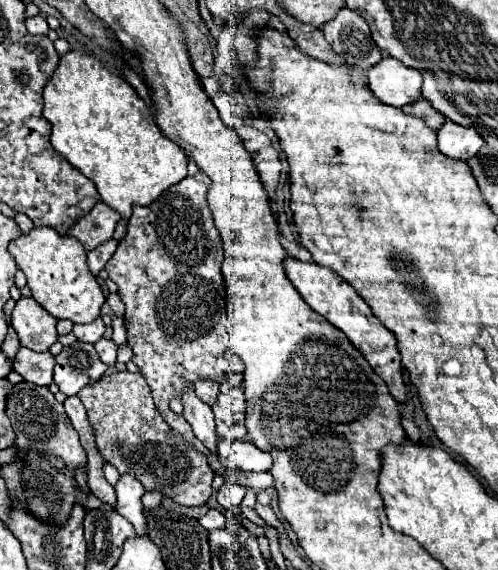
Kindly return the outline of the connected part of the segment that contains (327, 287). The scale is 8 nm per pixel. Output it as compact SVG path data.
M285 257L283 269L285 269L285 275L289 277L289 281L295 285L295 289L301 293L301 297L309 303L309 307L313 311L317 311L319 315L323 315L329 323L333 323L337 329L341 329L349 337L349 341L369 361L373 371L387 383L389 393L399 403L403 403L405 401L405 383L401 377L401 355L397 351L397 341L389 333L389 329L385 329L381 325L381 321L377 321L377 317L371 313L371 309L365 305L365 301L357 295L357 291L347 281L343 281L335 271L321 267L317 263L305 263L295 257Z

